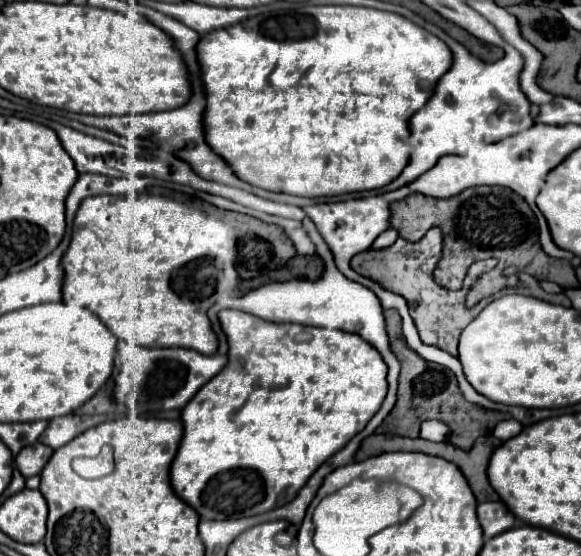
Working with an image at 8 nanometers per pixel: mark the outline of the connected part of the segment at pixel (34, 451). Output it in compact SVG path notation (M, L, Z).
M36 442L36 444L30 444L26 448L20 450L20 454L16 456L16 468L22 472L22 476L30 478L30 476L38 476L42 472L42 468L46 466L46 462L50 460L52 456L52 448L42 444L42 442Z

